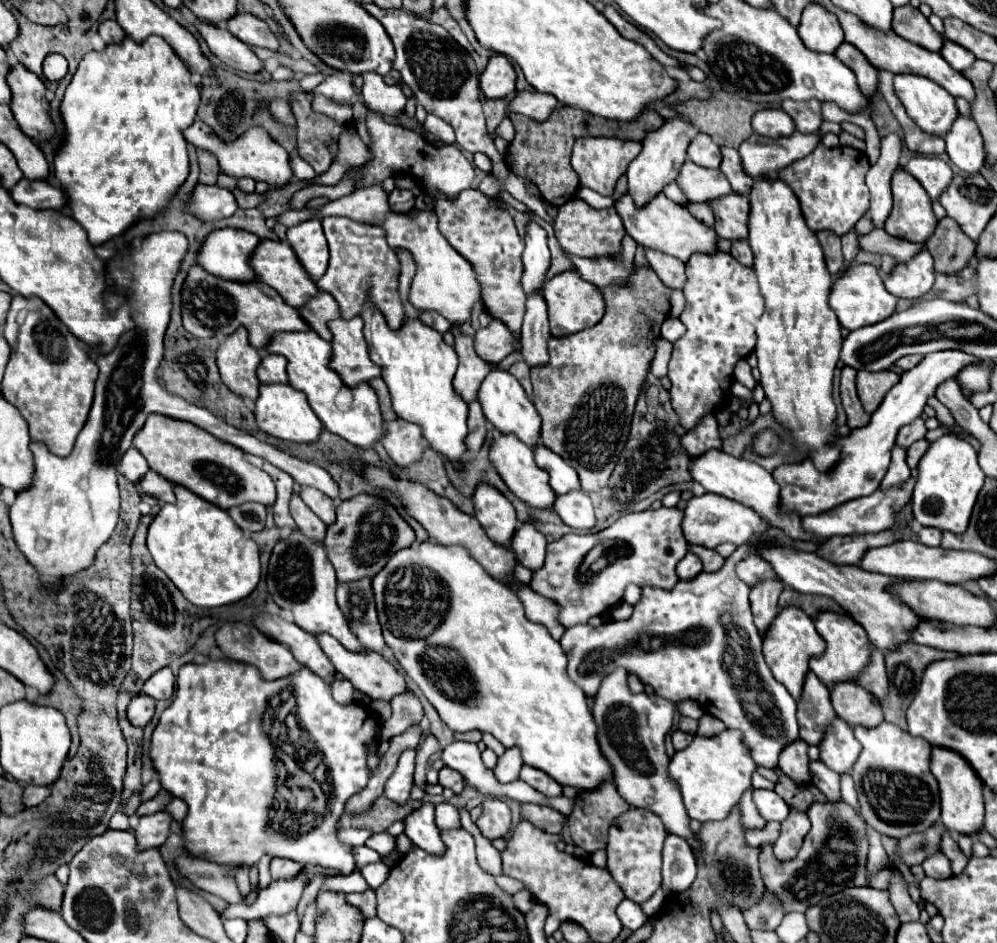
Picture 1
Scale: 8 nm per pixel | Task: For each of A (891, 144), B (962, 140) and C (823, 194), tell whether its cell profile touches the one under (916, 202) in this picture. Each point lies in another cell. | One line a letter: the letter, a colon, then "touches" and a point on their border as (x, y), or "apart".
A: touches (891, 196)
B: apart
C: apart

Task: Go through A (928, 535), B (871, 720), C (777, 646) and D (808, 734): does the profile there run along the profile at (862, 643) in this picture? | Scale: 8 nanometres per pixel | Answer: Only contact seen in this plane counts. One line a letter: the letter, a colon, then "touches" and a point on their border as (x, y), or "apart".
A: apart
B: touches (841, 681)
C: touches (822, 639)
D: touches (820, 679)

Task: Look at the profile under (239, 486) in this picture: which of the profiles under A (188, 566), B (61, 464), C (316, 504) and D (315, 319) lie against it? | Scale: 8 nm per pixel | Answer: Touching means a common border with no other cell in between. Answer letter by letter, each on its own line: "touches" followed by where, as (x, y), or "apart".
A: touches (201, 497)
B: touches (190, 423)
C: apart
D: apart

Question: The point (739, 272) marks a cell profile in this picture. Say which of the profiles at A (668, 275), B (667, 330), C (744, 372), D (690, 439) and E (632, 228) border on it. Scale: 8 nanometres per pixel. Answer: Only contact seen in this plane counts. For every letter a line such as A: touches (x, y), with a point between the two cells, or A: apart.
A: touches (685, 276)
B: touches (684, 332)
C: touches (734, 367)
D: touches (699, 422)
E: touches (701, 253)

